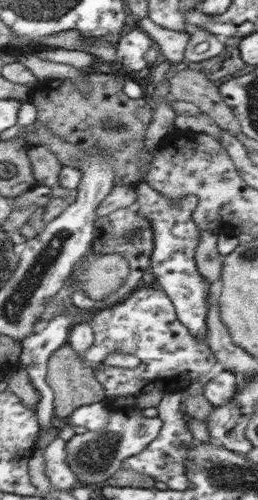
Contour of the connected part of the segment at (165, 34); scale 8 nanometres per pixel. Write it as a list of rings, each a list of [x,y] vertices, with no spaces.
[[[142,18],[133,21],[134,25],[150,36],[153,42],[160,47],[161,55],[175,65],[185,61],[186,45],[191,37],[191,32],[171,31],[160,27],[151,18]]]

